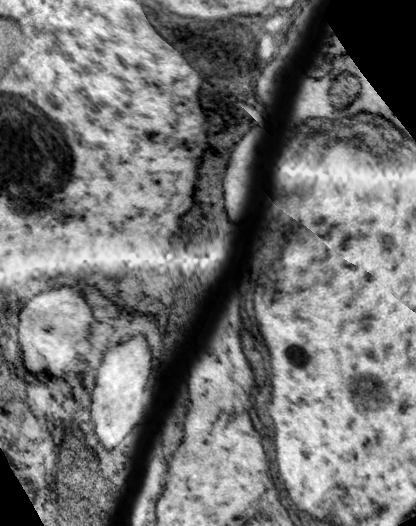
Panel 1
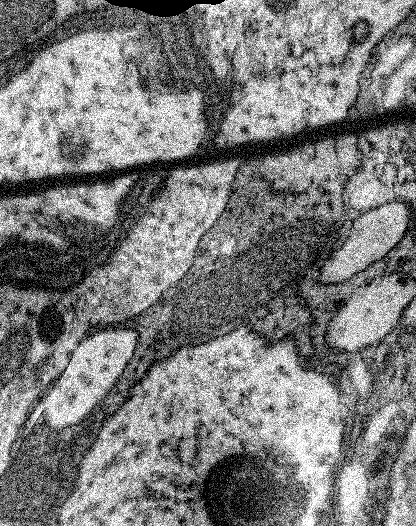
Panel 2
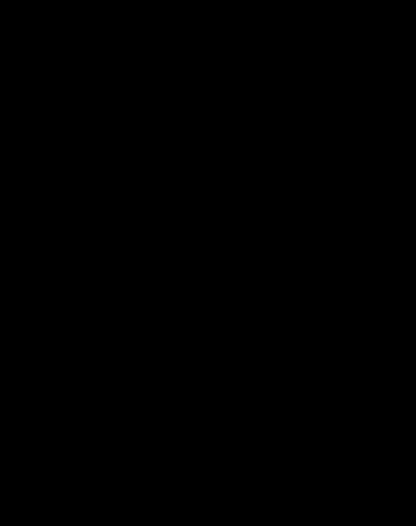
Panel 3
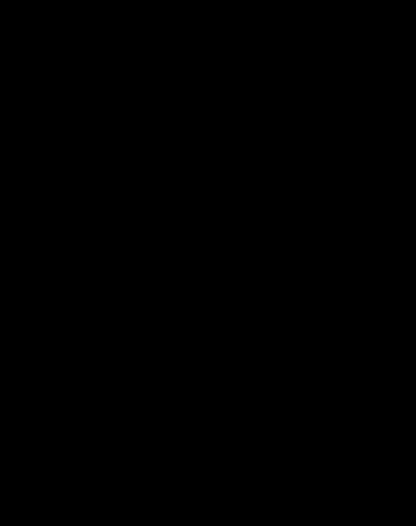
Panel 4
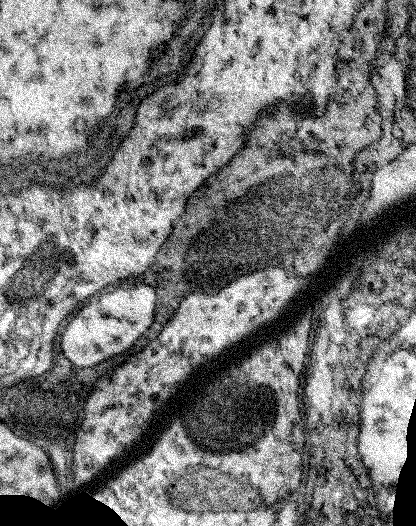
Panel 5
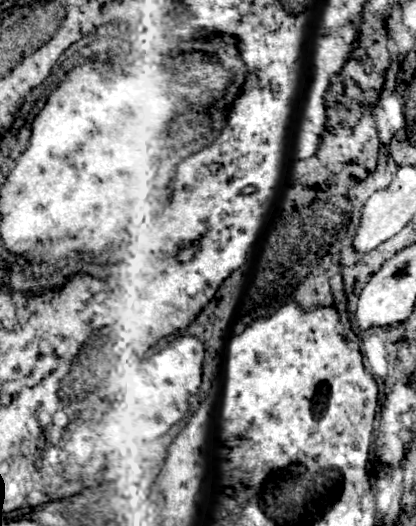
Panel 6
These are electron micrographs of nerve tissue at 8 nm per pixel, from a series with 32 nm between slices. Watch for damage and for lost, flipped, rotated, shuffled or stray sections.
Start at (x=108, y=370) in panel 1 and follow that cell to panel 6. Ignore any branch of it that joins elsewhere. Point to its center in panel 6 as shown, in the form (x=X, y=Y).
(x=388, y=213)

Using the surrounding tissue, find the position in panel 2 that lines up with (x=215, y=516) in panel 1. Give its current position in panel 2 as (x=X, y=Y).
(x=298, y=83)

